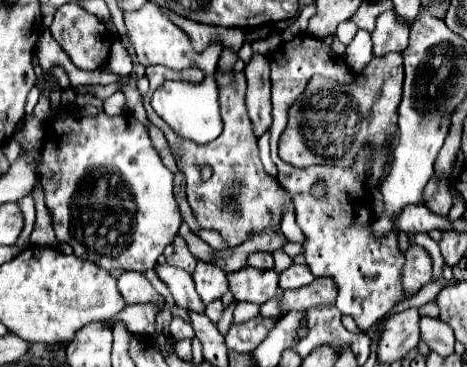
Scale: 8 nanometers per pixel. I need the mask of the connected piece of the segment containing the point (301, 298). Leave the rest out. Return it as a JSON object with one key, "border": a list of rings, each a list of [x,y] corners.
{"border":[[[317,278],[307,288],[299,288],[297,292],[283,292],[283,310],[309,310],[315,306],[335,304],[337,286],[333,280]]]}

